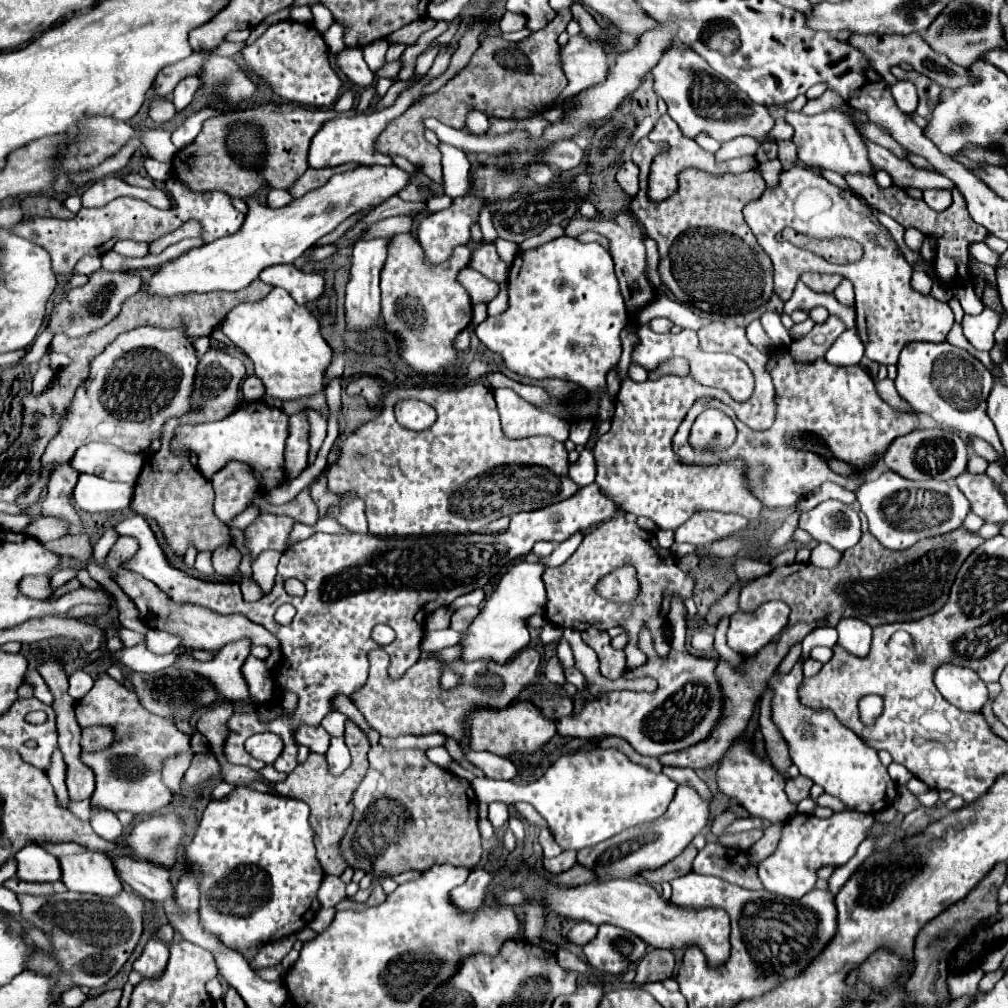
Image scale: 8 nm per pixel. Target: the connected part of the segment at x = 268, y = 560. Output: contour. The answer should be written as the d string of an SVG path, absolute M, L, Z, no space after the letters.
M265 550L265 552L261 552L261 556L257 556L257 560L253 562L253 578L257 580L257 584L261 586L263 592L269 592L269 590L273 588L279 558L281 558L281 552Z

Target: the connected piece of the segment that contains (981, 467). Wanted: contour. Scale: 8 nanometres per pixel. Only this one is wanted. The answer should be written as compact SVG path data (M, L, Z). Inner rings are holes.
M971 454L967 470L969 470L971 474L983 474L983 472L987 470L987 466L989 466L989 462L987 462L987 460L983 460L981 456L975 456L975 454Z

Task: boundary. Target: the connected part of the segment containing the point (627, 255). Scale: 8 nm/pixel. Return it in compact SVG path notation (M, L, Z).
M629 212L619 214L615 220L603 220L603 218L587 220L583 216L575 216L569 222L569 226L565 228L565 234L567 236L577 236L579 232L585 232L585 230L595 230L595 232L603 234L605 238L609 238L611 256L615 260L615 272L617 272L617 278L619 278L619 284L621 284L621 292L625 296L627 310L629 310L629 314L635 314L637 310L641 310L653 298L653 286L649 284L647 274L645 274L645 246L643 246L645 236L643 236L641 226L635 222L635 218Z

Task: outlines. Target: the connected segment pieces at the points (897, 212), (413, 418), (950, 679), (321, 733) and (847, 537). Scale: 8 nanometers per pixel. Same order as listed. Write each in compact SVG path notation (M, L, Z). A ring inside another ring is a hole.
M843 174L843 180L855 190L859 192L875 210L891 216L895 222L899 222L903 228L917 228L919 232L923 232L925 236L935 240L935 258L933 258L933 270L935 270L935 278L947 288L947 290L957 290L963 288L965 284L971 282L973 274L969 272L969 264L967 264L967 242L973 240L983 240L987 236L987 230L979 224L975 224L975 220L971 220L967 206L963 204L963 196L959 196L959 190L953 188L953 204L943 210L943 212L935 212L931 210L923 200L915 200L911 196L907 196L907 192L899 186L889 186L889 188L881 188L875 182L875 176L867 176L867 174Z
M401 400L395 406L395 418L403 428L425 430L437 420L437 412L420 400Z
M945 664L935 672L935 686L953 706L963 712L981 712L989 702L987 684L969 668Z
M301 726L297 728L295 738L301 746L307 746L311 752L317 754L325 754L331 740L331 736L321 726Z
M827 500L799 516L799 528L807 530L817 542L827 542L843 552L861 540L861 522L853 506Z

